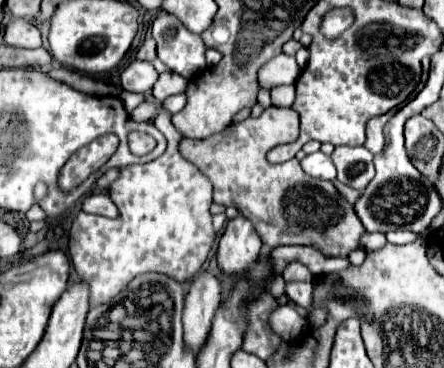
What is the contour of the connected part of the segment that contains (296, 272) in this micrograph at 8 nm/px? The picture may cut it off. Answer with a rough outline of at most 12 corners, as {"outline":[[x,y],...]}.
{"outline":[[291,263],[285,269],[285,283],[311,281],[309,269]]}

